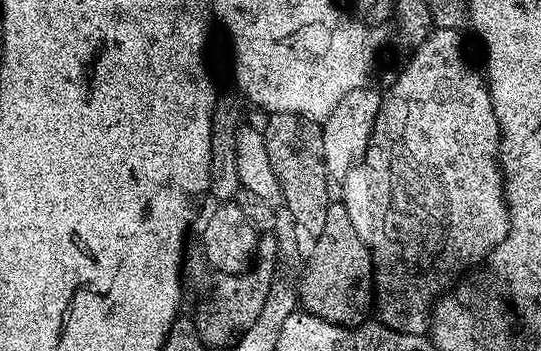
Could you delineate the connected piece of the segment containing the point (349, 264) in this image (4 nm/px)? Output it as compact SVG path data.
M330 202L323 233L319 233L312 243L309 260L297 283L300 310L328 323L340 323L342 327L361 326L375 311L373 255L359 233L355 233L355 225L351 225L351 217L347 217L347 209L342 203Z

